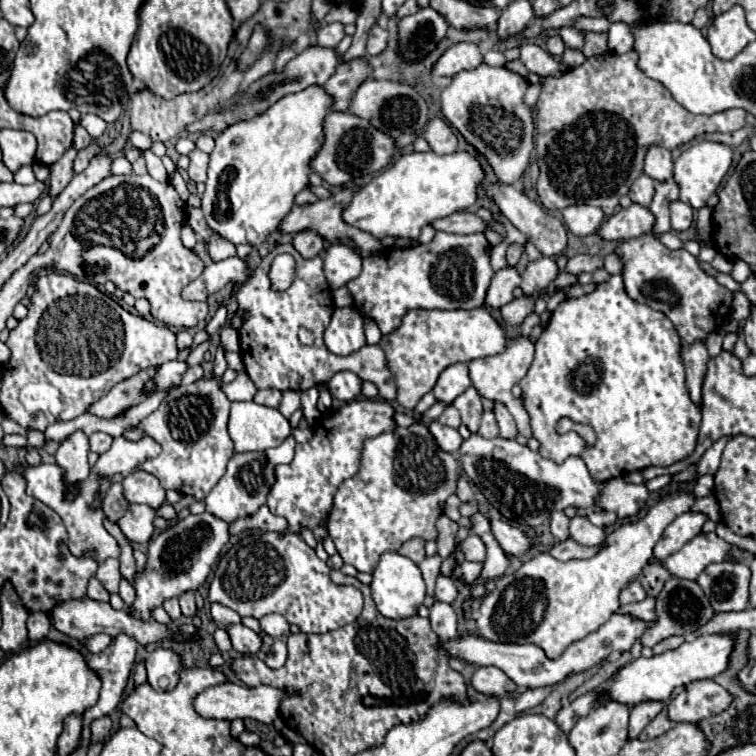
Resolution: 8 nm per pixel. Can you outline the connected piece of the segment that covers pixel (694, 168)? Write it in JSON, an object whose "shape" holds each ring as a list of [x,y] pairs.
{"shape":[[[697,142],[693,146],[689,146],[677,160],[675,160],[675,168],[673,168],[673,178],[675,182],[679,182],[681,186],[681,202],[687,202],[693,208],[703,208],[707,198],[717,190],[717,186],[721,184],[723,176],[727,174],[727,170],[731,168],[733,162],[733,148],[721,142]]]}

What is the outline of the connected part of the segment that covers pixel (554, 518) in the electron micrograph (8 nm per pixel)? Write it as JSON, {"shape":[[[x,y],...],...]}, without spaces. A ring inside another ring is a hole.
{"shape":[[[563,510],[551,514],[551,534],[553,534],[557,540],[567,540],[567,538],[569,538],[567,526],[569,526],[569,518],[565,516]]]}

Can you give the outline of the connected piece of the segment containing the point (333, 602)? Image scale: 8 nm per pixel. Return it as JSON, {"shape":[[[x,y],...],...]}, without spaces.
{"shape":[[[253,532],[233,544],[219,560],[215,576],[209,586],[209,602],[219,602],[235,610],[241,618],[263,618],[267,614],[281,614],[289,624],[299,626],[305,634],[327,634],[359,618],[363,610],[363,594],[355,586],[339,586],[329,578],[329,566],[317,558],[315,550],[309,548],[299,534],[277,534],[277,532]]]}

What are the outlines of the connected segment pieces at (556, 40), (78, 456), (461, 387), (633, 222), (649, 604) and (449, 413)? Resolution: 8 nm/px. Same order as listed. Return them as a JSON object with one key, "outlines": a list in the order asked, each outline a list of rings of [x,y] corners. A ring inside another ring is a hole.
{"outlines":[[[[553,34],[549,40],[547,40],[547,52],[553,54],[553,56],[561,56],[565,52],[565,44],[561,40],[559,34]]],[[[73,432],[69,436],[69,442],[57,450],[55,460],[57,466],[63,470],[63,480],[65,480],[65,498],[73,500],[79,492],[79,484],[89,478],[89,464],[87,464],[87,454],[89,454],[89,442],[83,432]]],[[[459,362],[459,364],[451,364],[449,368],[445,368],[433,388],[433,394],[437,400],[443,400],[447,404],[451,404],[459,394],[463,394],[467,388],[471,386],[471,378],[469,378],[469,368],[467,364]]],[[[631,204],[629,208],[621,208],[607,222],[603,222],[597,232],[605,240],[619,242],[619,240],[631,240],[653,232],[653,224],[655,218],[647,206]]],[[[649,596],[645,598],[645,602],[635,602],[633,606],[621,606],[621,610],[617,612],[633,614],[635,618],[641,618],[641,620],[653,620],[655,618],[655,598]]],[[[447,406],[445,412],[437,418],[437,422],[447,424],[447,426],[451,426],[451,428],[459,428],[459,424],[461,424],[461,420],[459,420],[459,412],[457,412],[453,406]]]]}

